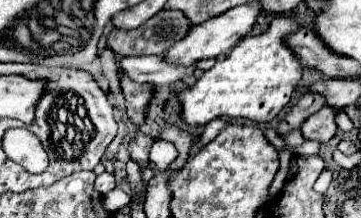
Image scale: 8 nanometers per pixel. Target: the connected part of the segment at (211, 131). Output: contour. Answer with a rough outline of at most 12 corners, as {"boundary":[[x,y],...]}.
{"boundary":[[221,118],[211,120],[203,134],[201,142],[191,150],[195,154],[205,142],[211,142],[229,122]]}

